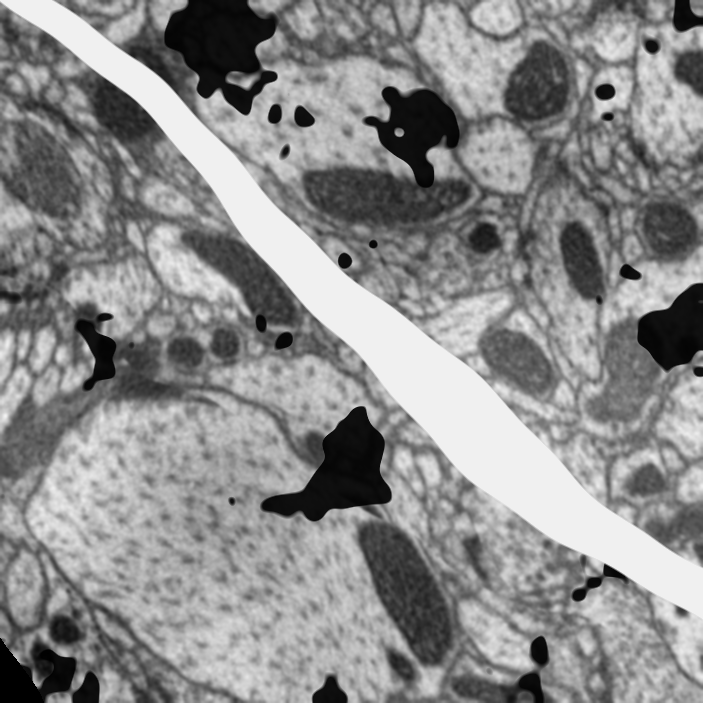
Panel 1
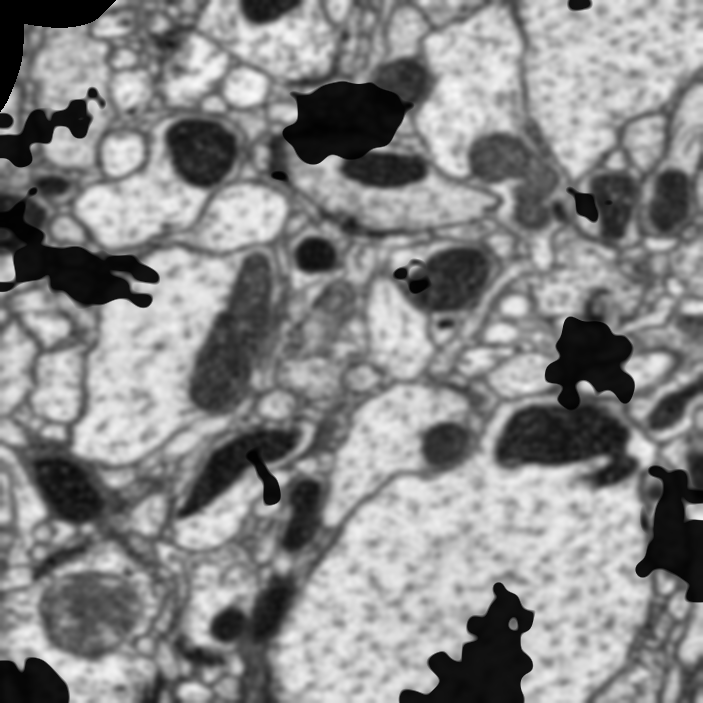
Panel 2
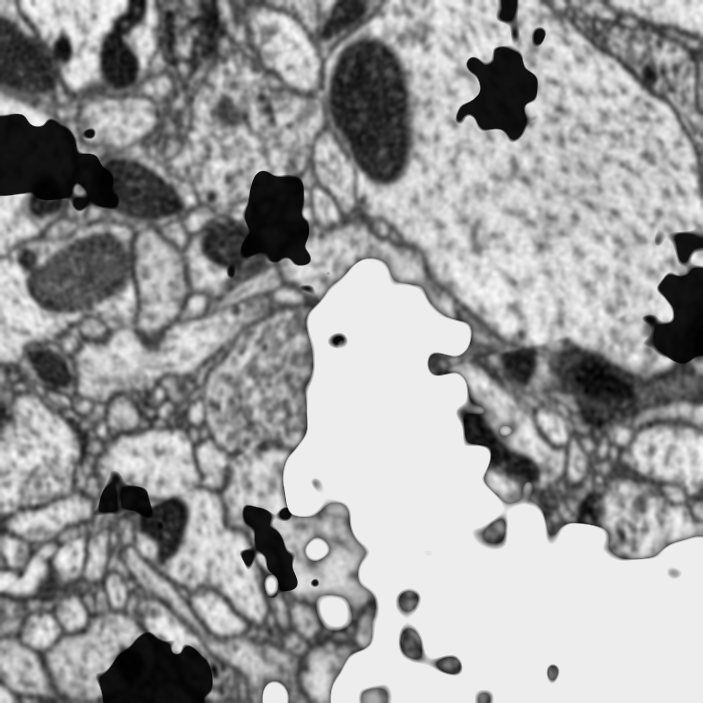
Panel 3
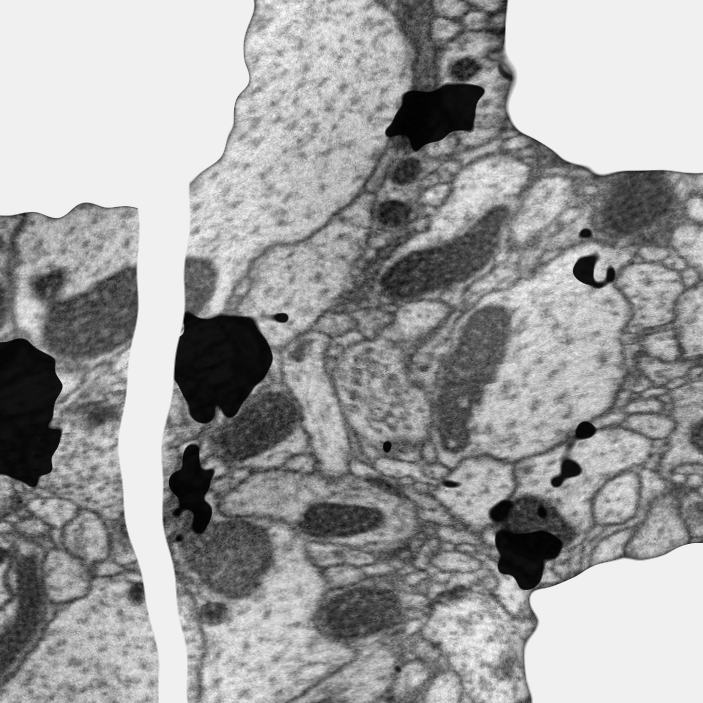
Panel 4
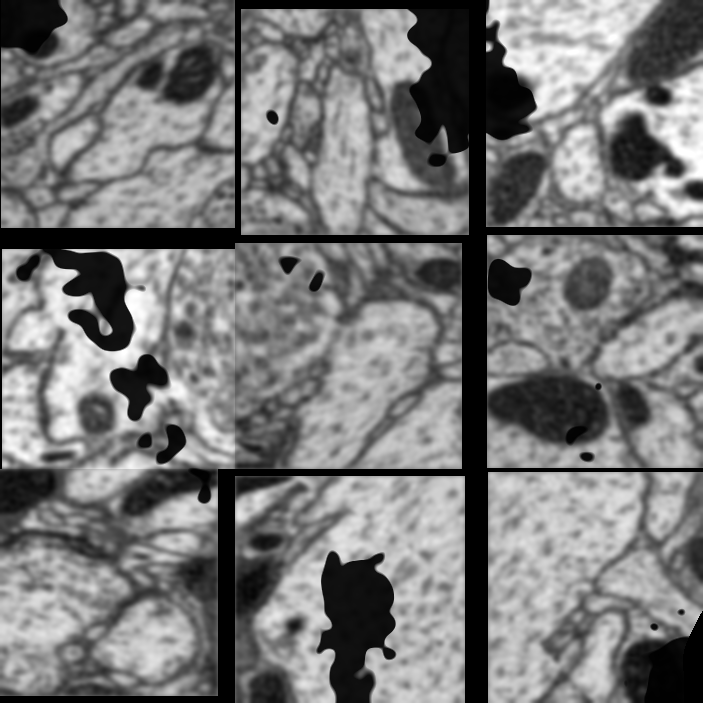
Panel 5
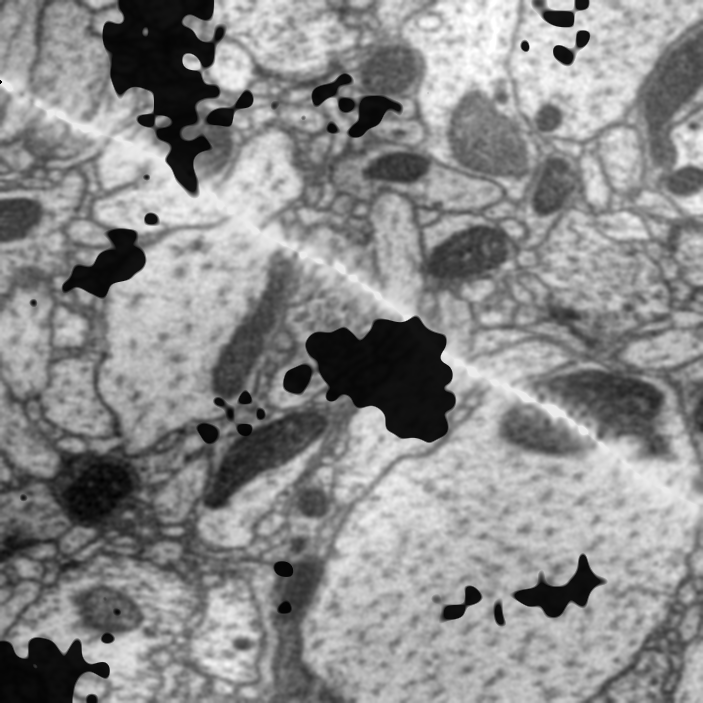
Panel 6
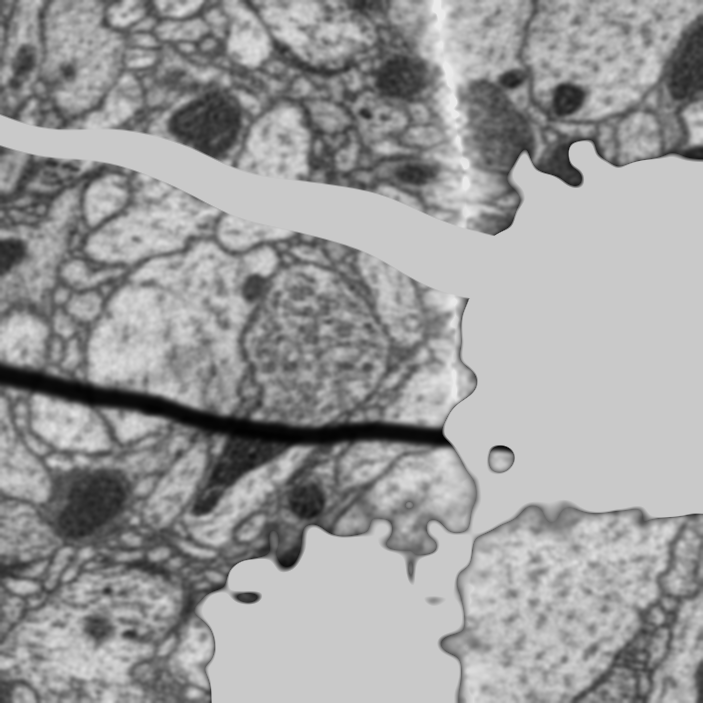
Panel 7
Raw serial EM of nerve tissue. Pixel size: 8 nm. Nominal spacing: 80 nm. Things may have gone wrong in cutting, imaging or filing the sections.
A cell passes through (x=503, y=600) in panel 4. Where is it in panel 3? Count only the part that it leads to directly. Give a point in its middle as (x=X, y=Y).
(x=38, y=523)

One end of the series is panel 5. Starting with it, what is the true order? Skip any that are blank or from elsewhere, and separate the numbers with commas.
5, 3, 7, 6, 4, 1, 2

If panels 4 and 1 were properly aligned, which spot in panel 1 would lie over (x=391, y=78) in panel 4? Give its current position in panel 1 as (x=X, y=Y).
(x=124, y=427)

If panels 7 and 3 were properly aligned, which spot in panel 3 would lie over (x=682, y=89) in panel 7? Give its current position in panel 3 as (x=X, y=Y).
(x=51, y=81)

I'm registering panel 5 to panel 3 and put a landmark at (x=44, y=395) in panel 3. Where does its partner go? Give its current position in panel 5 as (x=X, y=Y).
(x=335, y=33)

